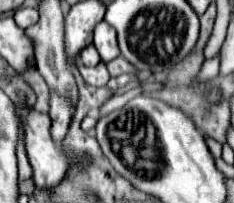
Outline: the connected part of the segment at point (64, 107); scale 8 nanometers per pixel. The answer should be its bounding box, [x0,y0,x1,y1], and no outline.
[50,94,70,144]

